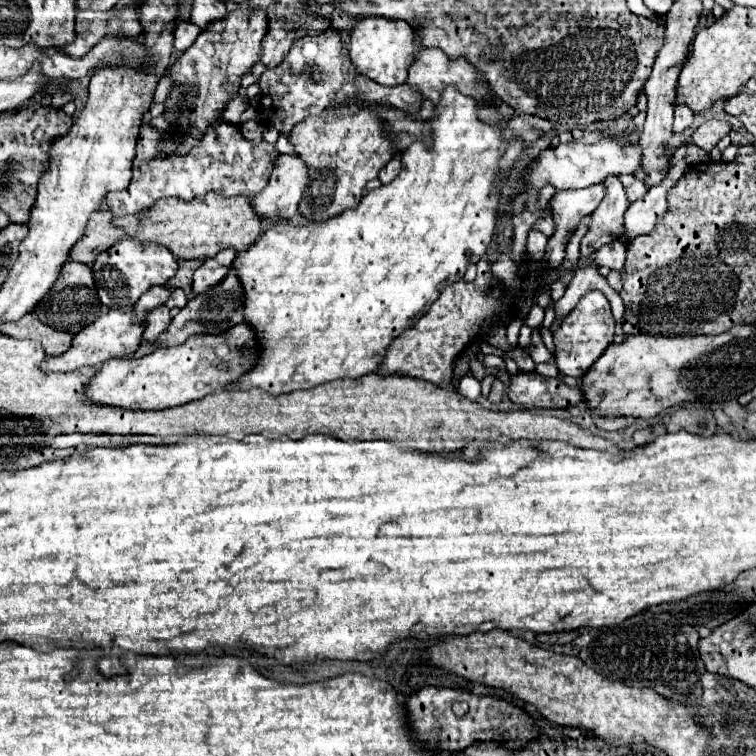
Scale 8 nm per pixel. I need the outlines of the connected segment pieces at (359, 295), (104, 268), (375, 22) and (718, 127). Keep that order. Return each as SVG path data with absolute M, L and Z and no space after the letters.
M447 88L441 94L441 102L435 106L437 110L437 118L431 120L431 130L433 130L433 148L427 150L423 146L423 142L413 142L403 154L401 154L401 174L391 182L385 184L377 190L367 192L359 206L353 210L345 210L343 214L329 218L327 222L307 222L303 226L291 226L289 222L279 222L271 228L267 228L259 240L245 252L239 252L235 262L233 262L233 270L237 272L237 278L241 278L241 286L245 286L245 322L249 322L249 326L253 326L253 330L257 330L257 340L261 346L261 362L257 362L257 366L253 366L253 370L249 370L249 374L243 374L235 384L237 390L251 390L251 388L261 388L267 394L287 394L287 392L295 392L295 390L309 390L315 388L317 384L325 384L325 382L333 382L333 380L341 380L341 378L357 378L363 374L371 374L377 372L381 368L381 362L385 358L387 348L391 346L391 342L403 334L403 330L409 330L409 326L413 326L427 310L429 306L439 298L441 290L445 290L445 286L451 286L457 278L463 278L467 272L467 266L473 262L479 262L479 258L487 252L487 246L491 242L493 236L493 228L495 228L495 216L497 216L497 198L489 198L503 182L503 178L507 178L507 170L513 166L513 162L525 152L523 150L523 142L515 140L515 142L503 142L501 140L501 132L507 128L509 120L511 120L511 108L507 104L503 104L501 100L495 102L501 118L501 124L483 124L477 118L477 102L469 96L459 94L455 88Z
M123 238L109 250L101 252L93 264L93 278L97 286L97 294L103 306L123 308L133 306L141 294L145 294L153 286L165 286L177 272L175 256L159 244L139 244L135 240Z
M363 18L357 22L357 26L351 30L351 42L349 42L349 56L355 64L355 68L371 78L377 84L383 86L399 86L407 78L409 62L415 54L415 34L413 28L407 22L391 20L391 18Z
M709 120L703 126L699 126L693 132L693 142L703 148L703 150L711 150L713 146L717 146L717 142L727 136L731 132L731 124L727 120Z

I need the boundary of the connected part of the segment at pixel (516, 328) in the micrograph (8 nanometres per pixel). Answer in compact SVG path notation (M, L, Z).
M516 318L512 320L511 323L509 323L508 326L506 327L507 341L509 342L511 349L518 347L519 332L523 324L524 324L523 319Z

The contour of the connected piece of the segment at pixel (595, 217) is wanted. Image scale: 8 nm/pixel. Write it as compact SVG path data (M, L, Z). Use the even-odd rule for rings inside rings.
M609 176L603 182L607 194L591 214L591 222L587 226L587 234L581 240L581 254L593 254L601 246L621 238L625 234L623 214L629 206L625 190L617 176Z

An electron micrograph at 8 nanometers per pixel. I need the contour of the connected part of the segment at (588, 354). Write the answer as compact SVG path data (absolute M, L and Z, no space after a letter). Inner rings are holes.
M589 292L585 294L577 308L561 322L561 326L555 332L555 360L559 366L559 372L565 376L581 378L589 366L603 354L603 350L613 342L615 336L615 318L611 314L609 302L601 292Z

